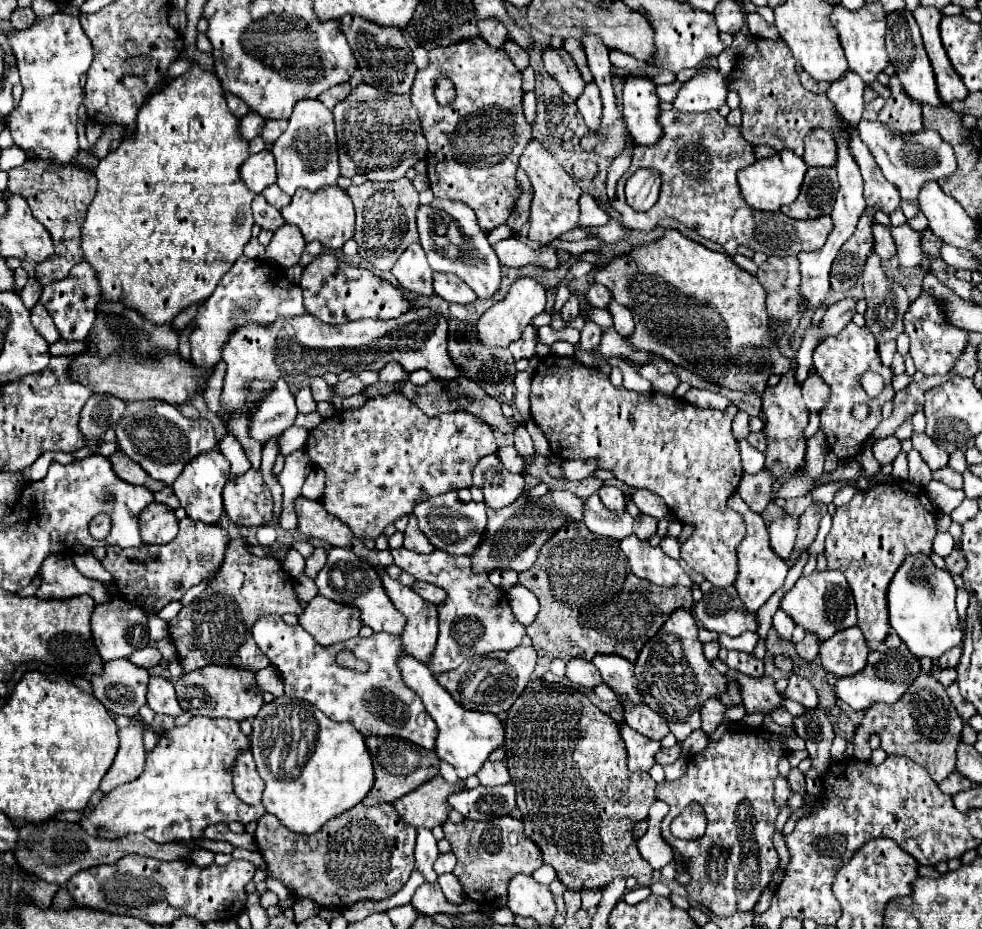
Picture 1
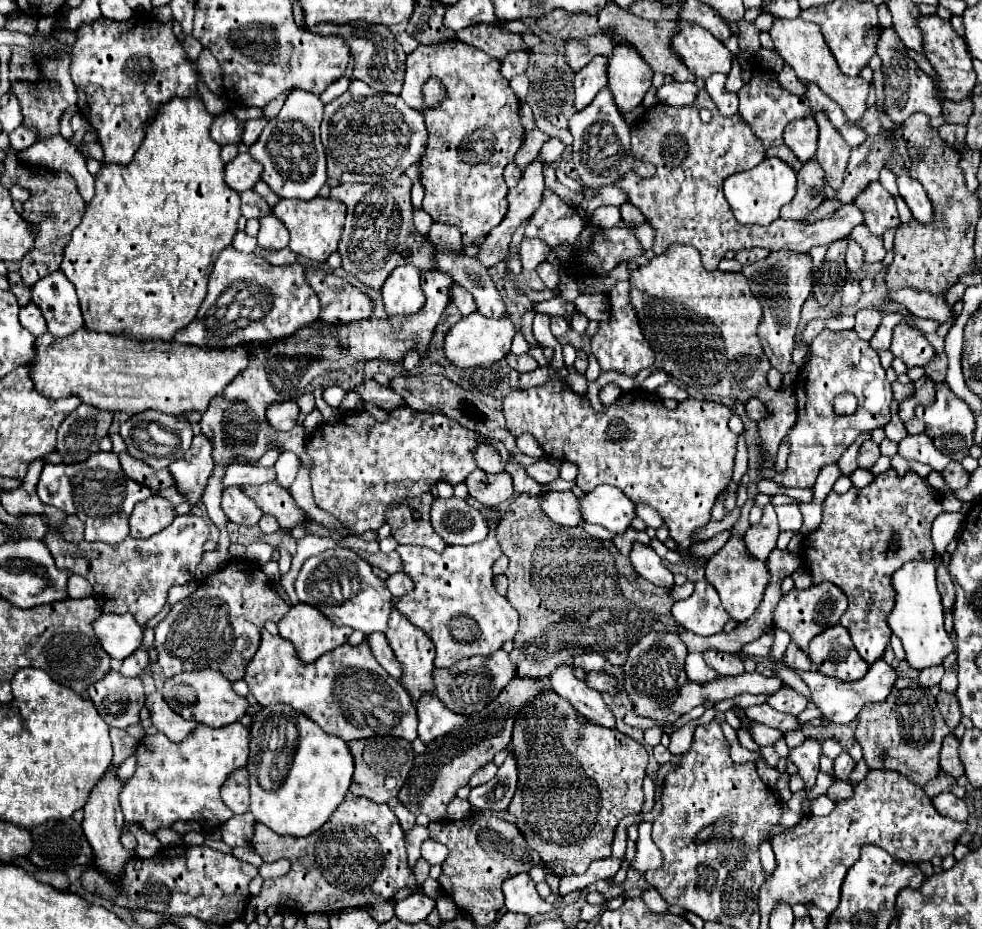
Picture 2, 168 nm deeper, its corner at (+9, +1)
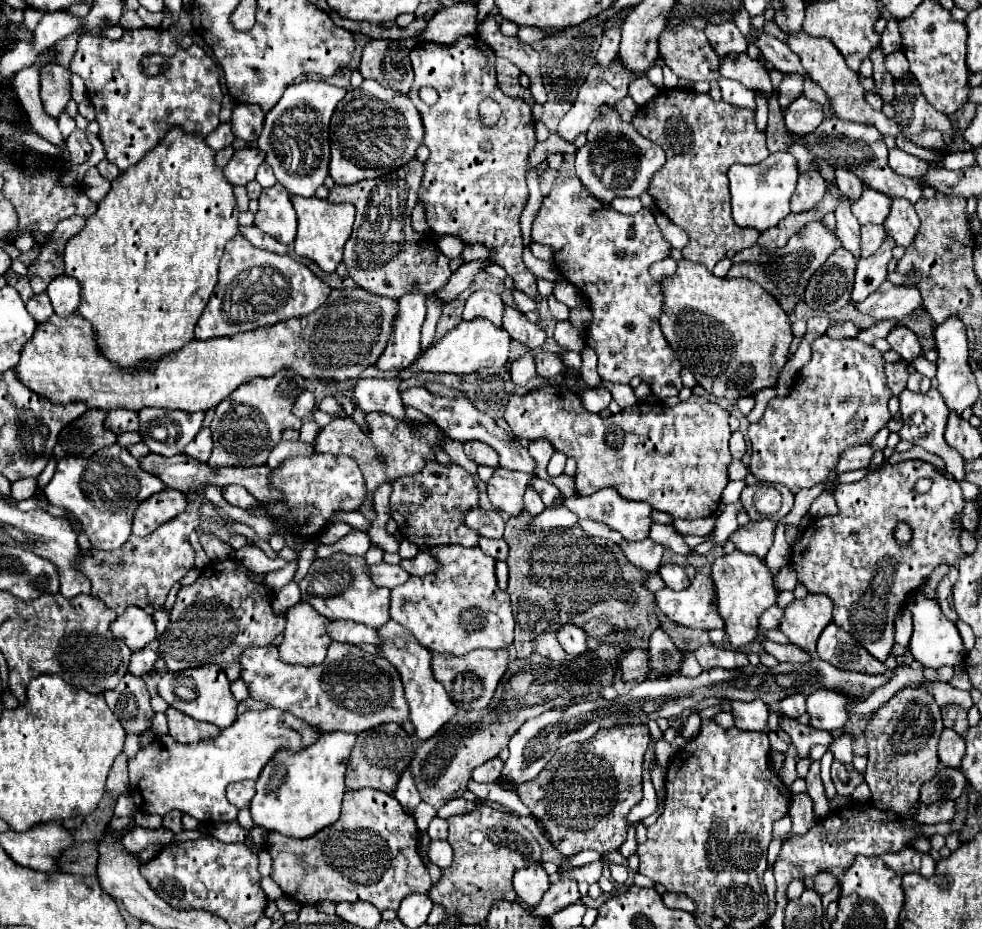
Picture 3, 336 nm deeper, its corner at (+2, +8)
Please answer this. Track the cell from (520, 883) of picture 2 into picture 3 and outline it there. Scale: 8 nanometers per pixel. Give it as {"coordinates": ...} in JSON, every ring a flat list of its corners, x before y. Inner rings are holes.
{"coordinates":[[540,864,522,868,514,874,514,892,516,892,518,900,526,906,540,904,548,886,550,886,548,874,542,870]]}

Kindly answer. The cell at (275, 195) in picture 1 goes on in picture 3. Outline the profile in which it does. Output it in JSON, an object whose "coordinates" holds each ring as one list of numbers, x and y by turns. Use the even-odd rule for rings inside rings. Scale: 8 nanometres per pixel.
{"coordinates":[[266,162,262,164,262,168,258,168,256,180,260,182,260,186,262,186,262,188,270,188,270,186,274,186,274,184,276,184,276,178,274,178,274,174,270,172,270,166,268,166]]}

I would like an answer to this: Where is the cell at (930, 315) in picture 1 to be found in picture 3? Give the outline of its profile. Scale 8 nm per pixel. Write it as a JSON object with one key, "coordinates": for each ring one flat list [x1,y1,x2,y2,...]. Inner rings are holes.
{"coordinates":[[906,326,892,328,886,340,892,346,892,350,896,350,906,362,914,362,922,354,922,344,920,344,918,336]]}

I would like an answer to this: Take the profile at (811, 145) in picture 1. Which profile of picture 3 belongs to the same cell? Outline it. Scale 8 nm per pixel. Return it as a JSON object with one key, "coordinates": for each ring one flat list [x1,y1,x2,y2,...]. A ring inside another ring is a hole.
{"coordinates":[[804,96,794,100,784,112,786,130,798,138,804,138,810,132,814,132,824,118,826,118,824,108,820,104,814,104,812,100,806,100]]}

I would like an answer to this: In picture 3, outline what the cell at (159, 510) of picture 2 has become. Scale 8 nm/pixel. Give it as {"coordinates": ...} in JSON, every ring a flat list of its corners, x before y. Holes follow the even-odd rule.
{"coordinates":[[166,488,162,492,156,492,154,496,146,498,134,512,134,526,132,534,146,536,154,532,160,524,172,520,180,512,184,512,188,506,188,498,180,490]]}

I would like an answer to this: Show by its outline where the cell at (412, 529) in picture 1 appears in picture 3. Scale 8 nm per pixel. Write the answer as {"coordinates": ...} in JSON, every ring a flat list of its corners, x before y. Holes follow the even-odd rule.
{"coordinates":[[432,460,418,476,404,476,402,480,396,480,392,488,392,518,396,520,398,530,406,540,414,544,478,544,478,534,470,532,470,528,458,520,458,506,478,506,476,480,458,464,446,468]]}

